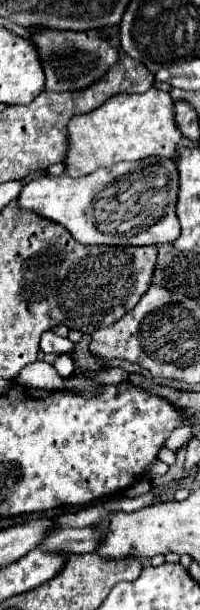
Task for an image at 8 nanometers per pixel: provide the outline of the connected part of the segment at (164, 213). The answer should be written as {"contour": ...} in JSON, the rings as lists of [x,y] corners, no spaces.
{"contour":[[[147,157],[97,169],[89,177],[39,177],[27,183],[19,207],[63,225],[83,245],[159,245],[179,237],[175,201],[179,191],[177,165],[165,157]]]}

